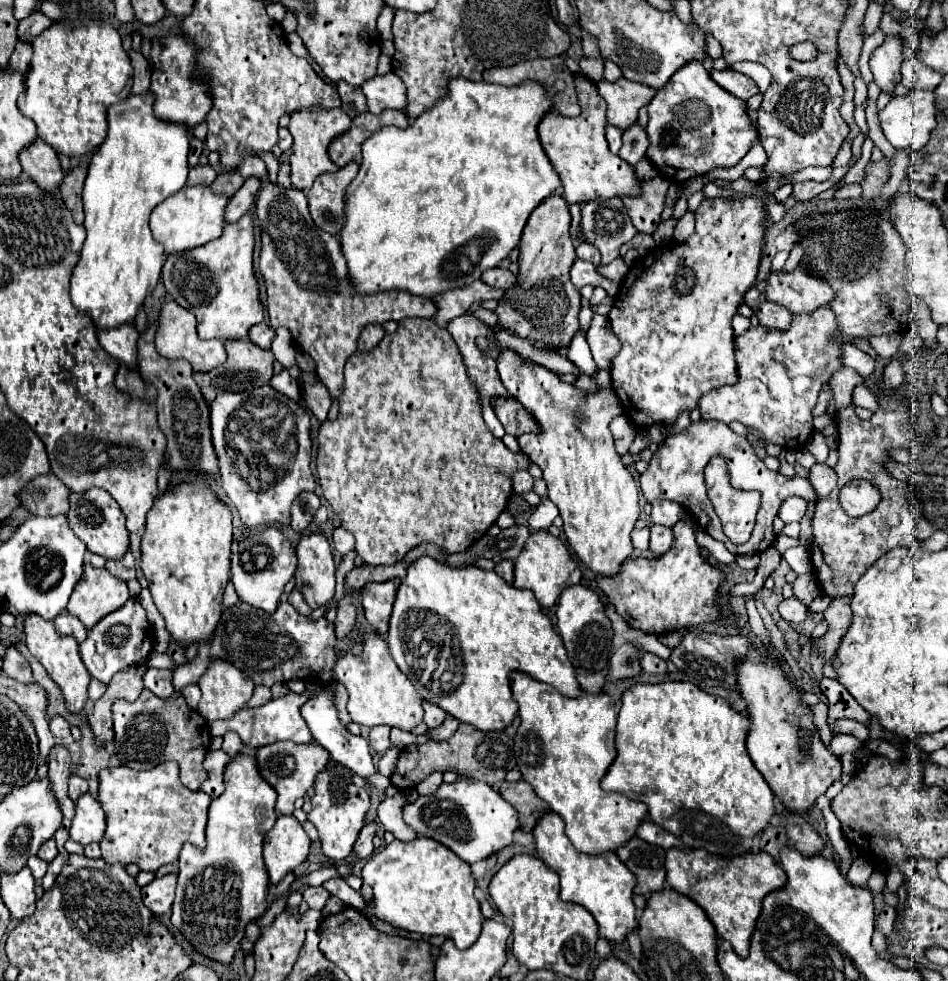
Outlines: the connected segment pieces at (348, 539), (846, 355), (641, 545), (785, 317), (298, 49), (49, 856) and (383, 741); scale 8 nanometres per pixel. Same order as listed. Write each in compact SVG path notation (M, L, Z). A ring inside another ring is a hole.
M335 528L333 532L333 546L339 554L349 554L355 548L355 538L351 532L343 530L343 528Z
M853 344L843 346L841 358L843 358L843 366L849 366L849 368L857 370L863 378L869 378L873 374L873 370L875 370L875 360L869 354L855 348Z
M649 528L635 530L635 536L631 538L631 542L633 542L635 550L647 550L647 546L649 546Z
M765 300L755 308L755 314L761 326L777 330L787 330L793 318L791 310L785 310L785 306L777 306L777 302L765 302Z
M293 32L293 34L287 34L287 44L289 44L289 48L291 48L291 52L293 52L295 56L307 58L307 50L305 50L301 38L299 38L295 32Z
M47 840L41 848L39 848L39 854L37 854L41 860L45 862L51 862L55 856L57 856L57 846L55 846L55 840Z
M375 726L375 728L371 728L369 744L379 754L389 750L389 746L391 746L391 742L389 742L389 726Z

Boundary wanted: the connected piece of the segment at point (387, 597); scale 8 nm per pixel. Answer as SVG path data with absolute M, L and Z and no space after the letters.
M387 580L387 582L369 582L365 584L359 594L361 594L361 604L367 622L381 634L387 634L387 624L391 616L391 608L395 602L395 590L399 588L401 580Z

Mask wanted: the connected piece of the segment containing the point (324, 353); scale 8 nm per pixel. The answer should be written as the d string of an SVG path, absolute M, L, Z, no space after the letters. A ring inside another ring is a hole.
M249 156L243 160L243 164L237 168L243 178L259 178L261 190L255 202L255 216L261 228L261 258L259 258L259 270L265 278L267 288L267 312L269 312L269 326L273 330L287 328L295 340L295 346L309 354L315 362L315 374L317 378L327 386L333 400L339 400L343 392L343 366L347 358L357 350L357 340L361 330L367 324L383 324L387 320L403 320L403 318L429 318L433 320L437 314L437 306L427 298L417 298L413 294L405 292L389 292L389 296L359 296L353 294L353 288L349 286L347 276L347 264L341 254L341 246L337 236L331 236L329 232L321 230L313 224L309 210L307 210L307 198L297 188L283 188L277 182L269 180L269 170L265 162L259 156Z

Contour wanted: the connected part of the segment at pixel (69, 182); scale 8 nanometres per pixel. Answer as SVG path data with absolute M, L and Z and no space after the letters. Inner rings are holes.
M81 164L77 168L73 168L63 184L61 184L61 196L63 196L63 202L67 206L67 210L73 214L73 220L77 224L83 224L83 200L81 200L81 190L83 190L83 184L85 184L85 178L87 178L87 164Z

